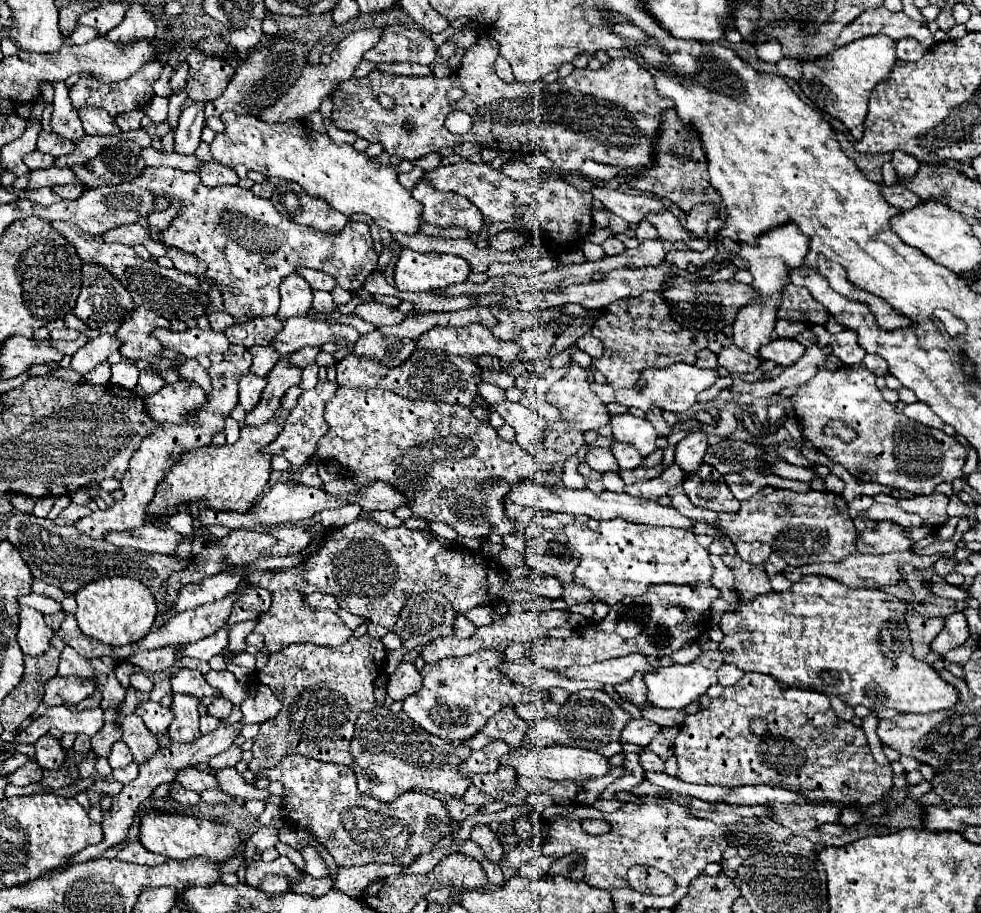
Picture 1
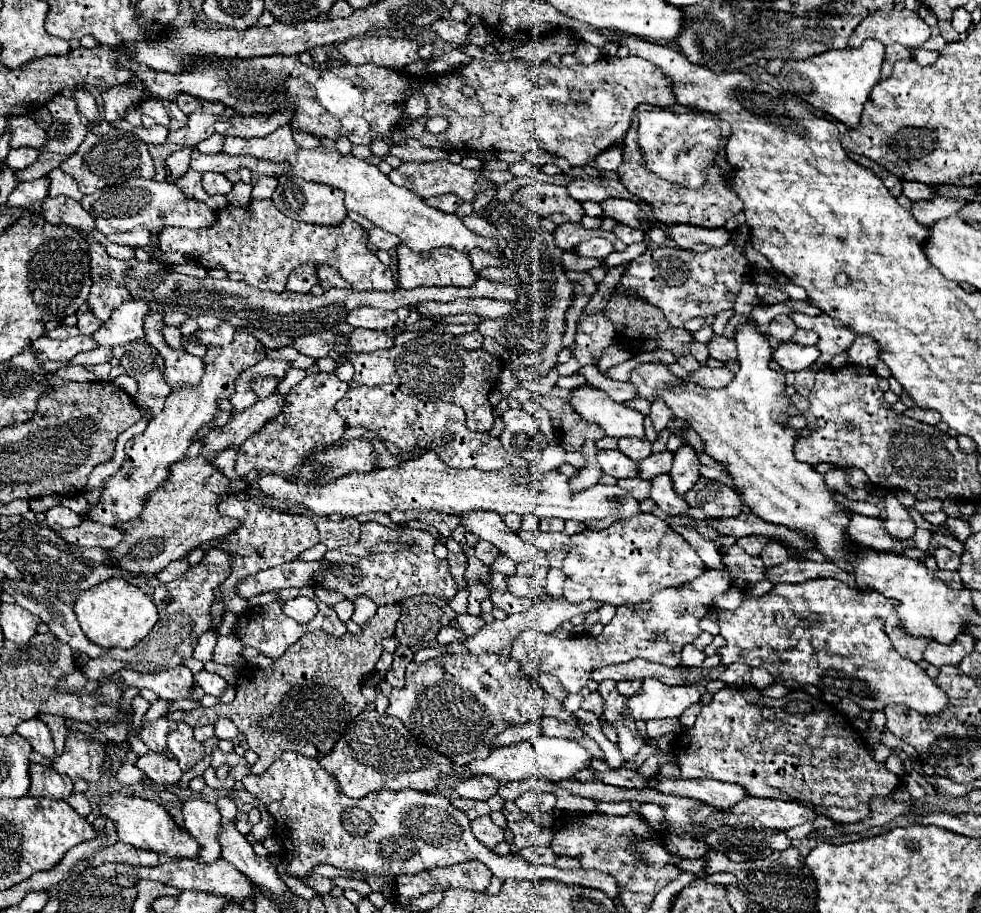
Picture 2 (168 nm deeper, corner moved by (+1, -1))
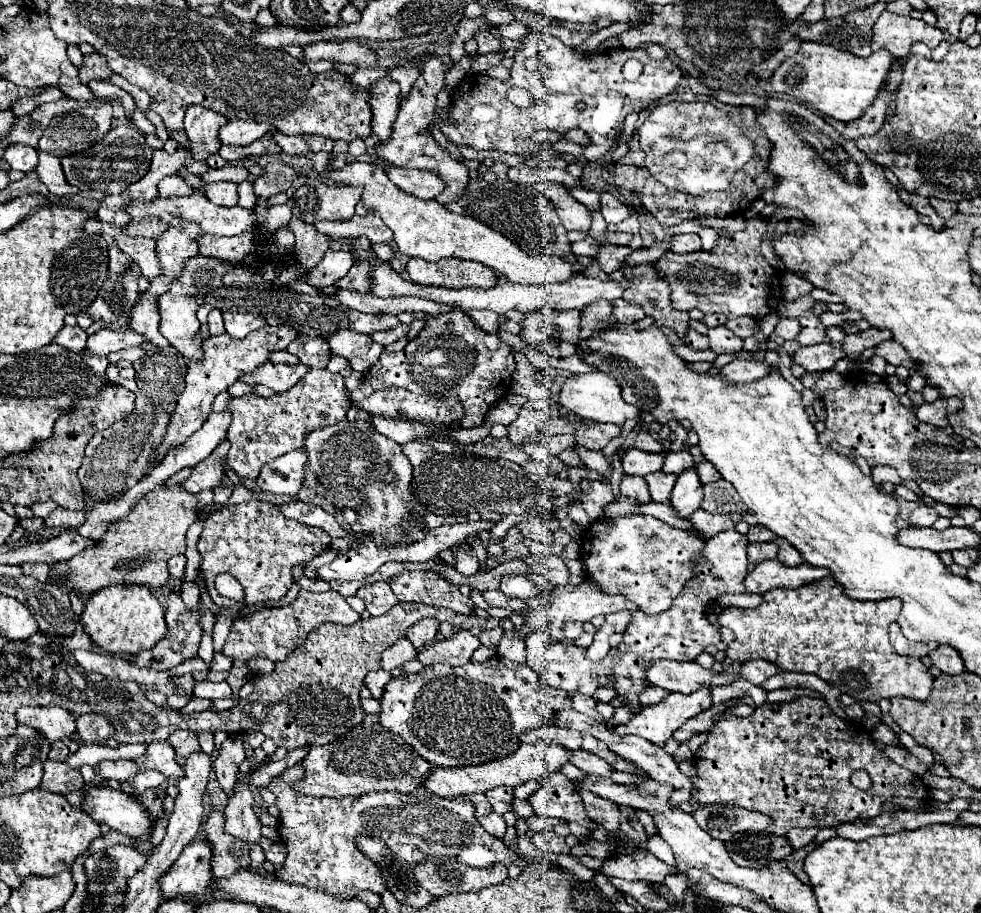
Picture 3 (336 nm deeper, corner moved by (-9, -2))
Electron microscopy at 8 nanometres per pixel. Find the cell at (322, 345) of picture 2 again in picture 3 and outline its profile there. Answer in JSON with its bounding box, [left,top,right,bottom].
[327,330,383,372]

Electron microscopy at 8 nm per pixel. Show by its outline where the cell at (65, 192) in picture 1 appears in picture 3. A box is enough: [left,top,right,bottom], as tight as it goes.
[35,150,79,196]

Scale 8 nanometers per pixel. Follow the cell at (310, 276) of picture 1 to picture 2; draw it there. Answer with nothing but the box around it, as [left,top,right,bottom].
[317,265,349,287]

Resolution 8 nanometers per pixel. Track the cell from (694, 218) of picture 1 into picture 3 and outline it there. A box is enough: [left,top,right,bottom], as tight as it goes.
[671,234,701,254]

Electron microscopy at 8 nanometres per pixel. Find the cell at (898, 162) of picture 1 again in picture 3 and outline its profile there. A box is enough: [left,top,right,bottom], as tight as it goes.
[929,198,957,220]

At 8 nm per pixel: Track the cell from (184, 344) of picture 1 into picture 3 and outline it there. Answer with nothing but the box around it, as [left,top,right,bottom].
[223,310,267,338]

